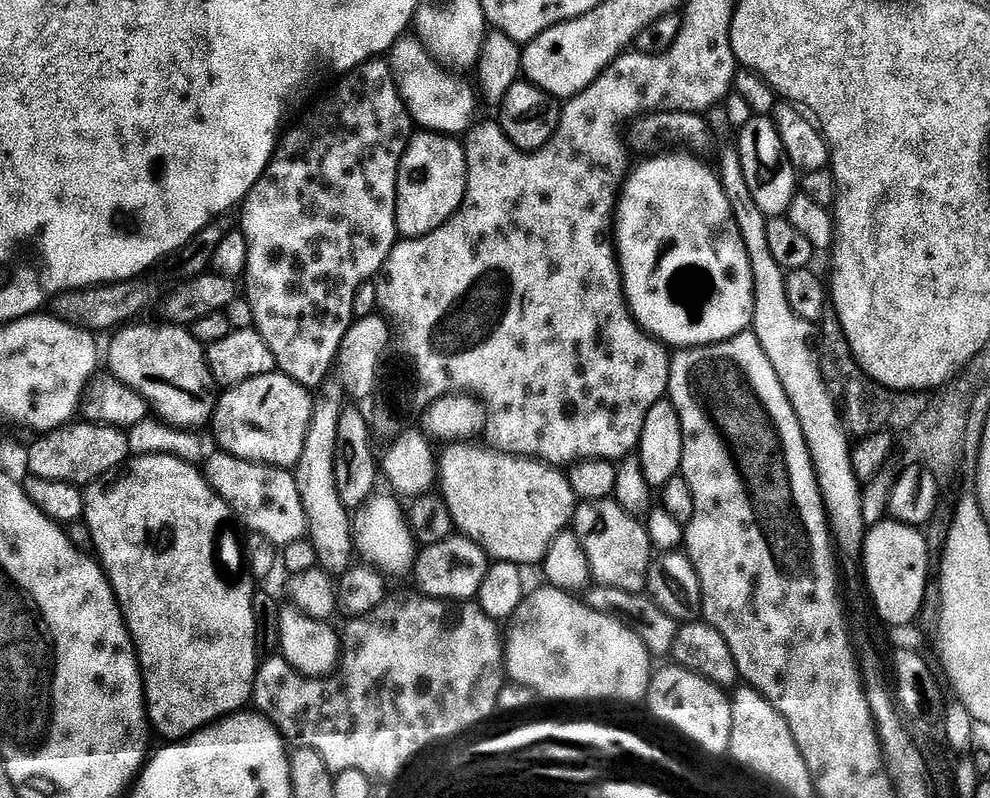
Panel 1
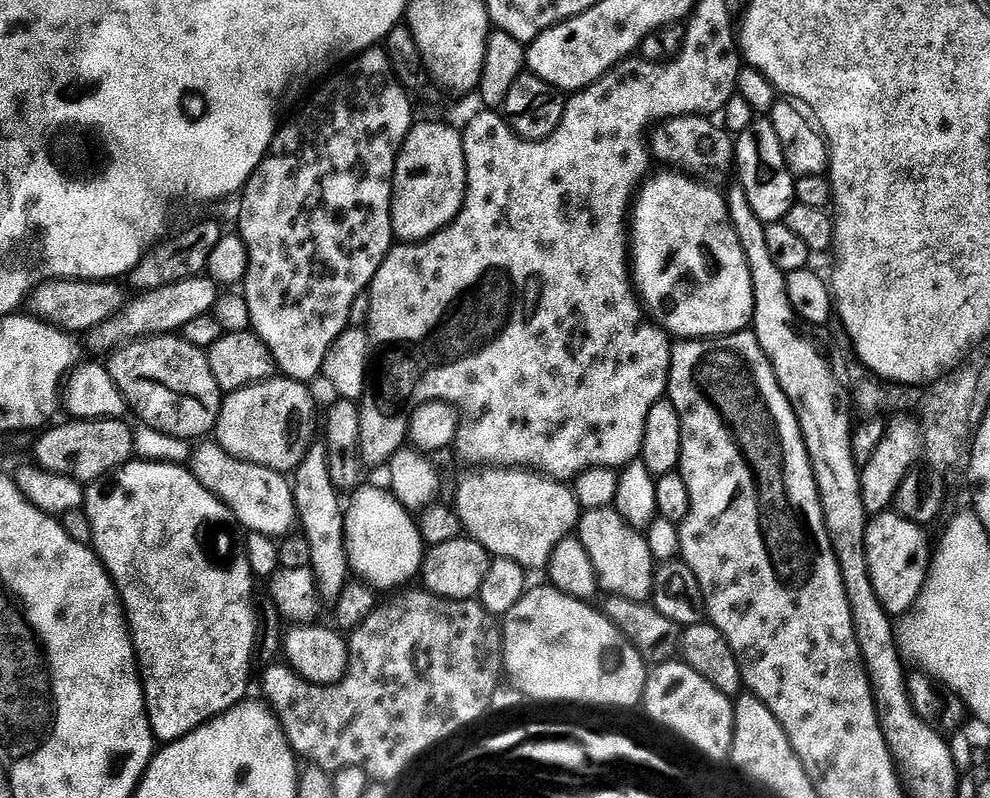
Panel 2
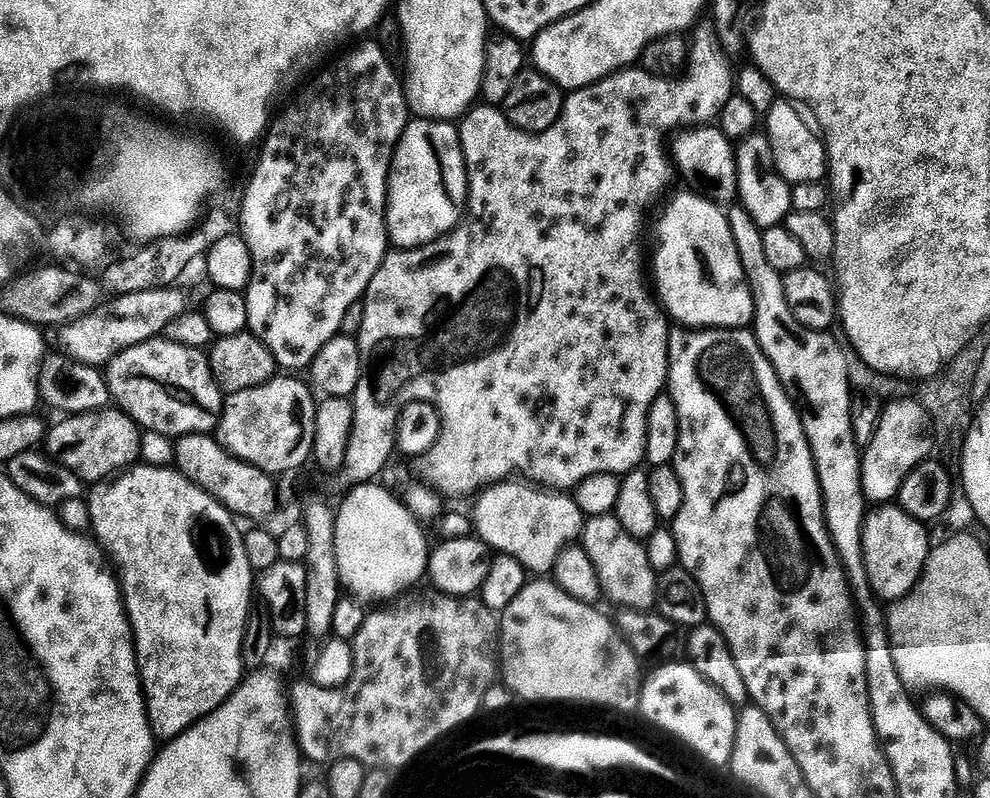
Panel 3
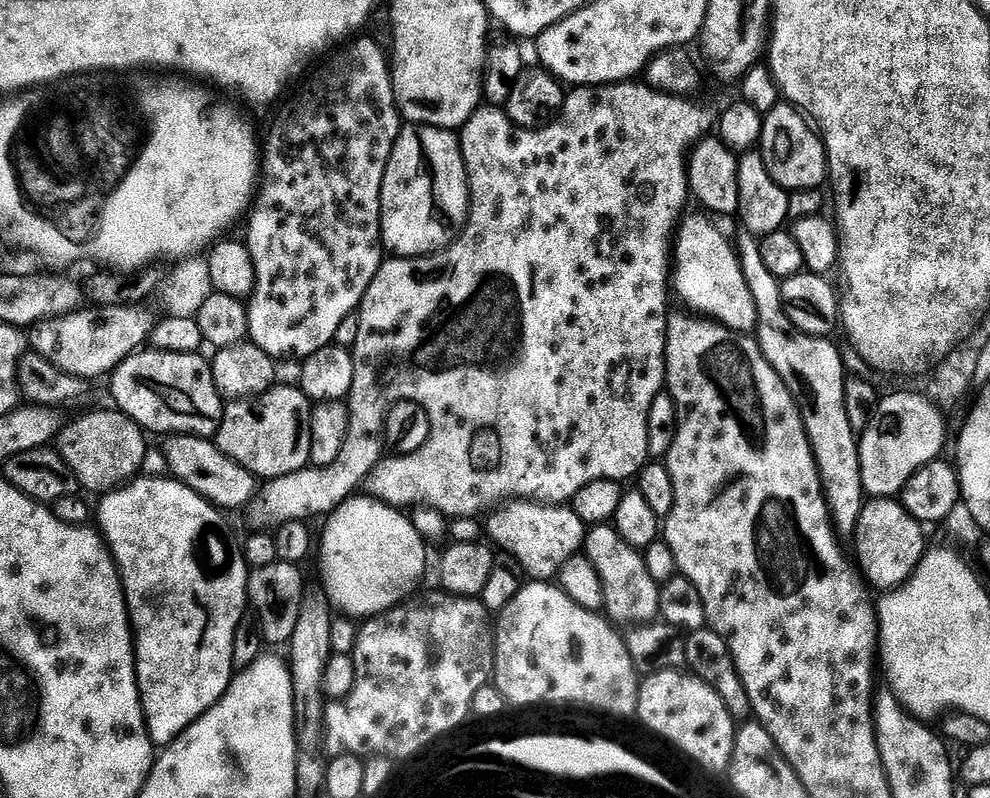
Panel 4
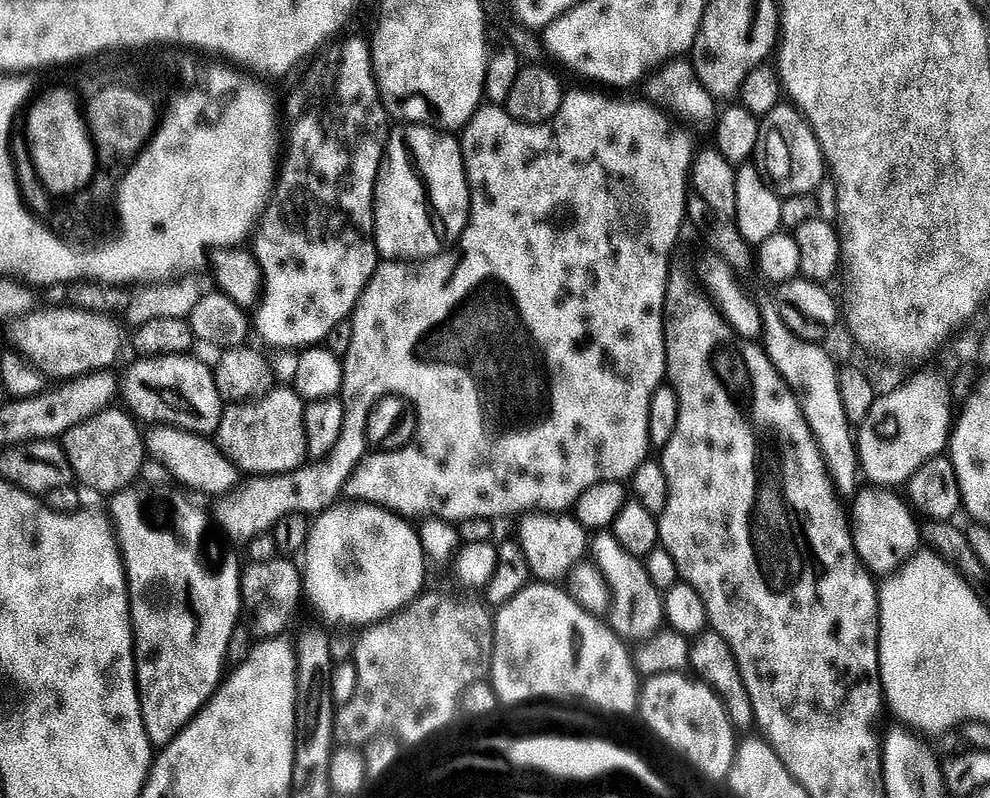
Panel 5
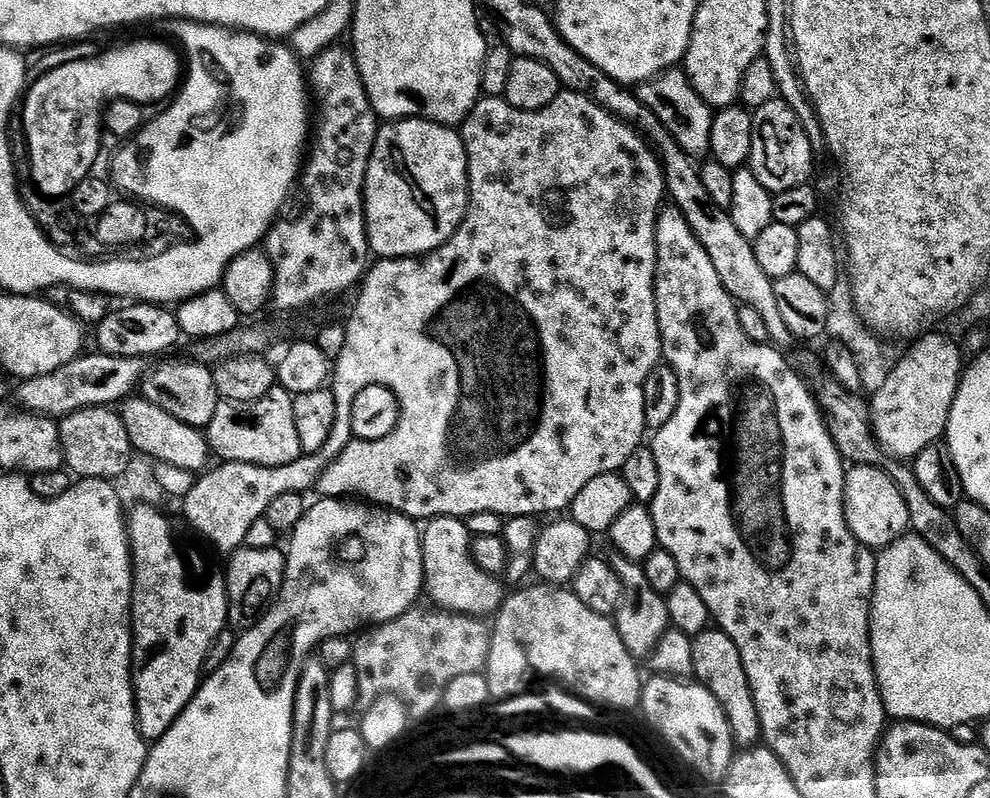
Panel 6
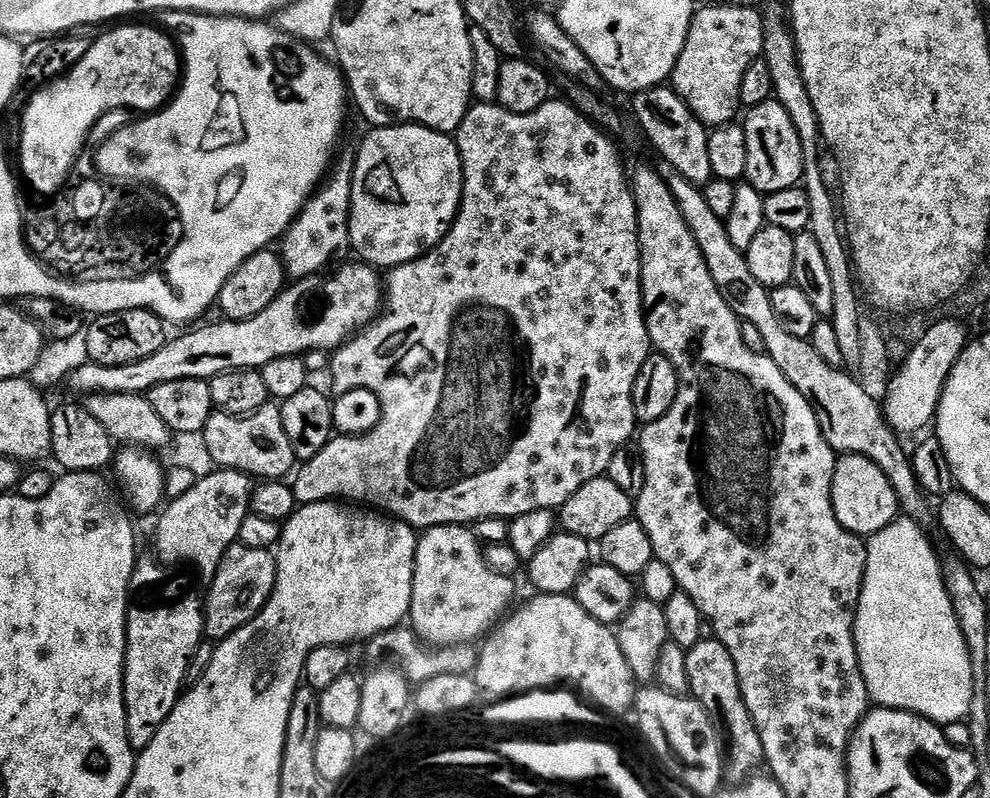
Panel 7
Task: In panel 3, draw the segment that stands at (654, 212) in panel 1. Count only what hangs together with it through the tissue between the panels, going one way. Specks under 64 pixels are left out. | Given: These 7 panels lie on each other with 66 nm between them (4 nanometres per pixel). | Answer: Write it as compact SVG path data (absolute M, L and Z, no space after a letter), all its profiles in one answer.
M689 191L676 197L660 220L656 280L654 276L659 303L677 325L693 330L747 329L756 315L754 298L725 209L703 194Z

